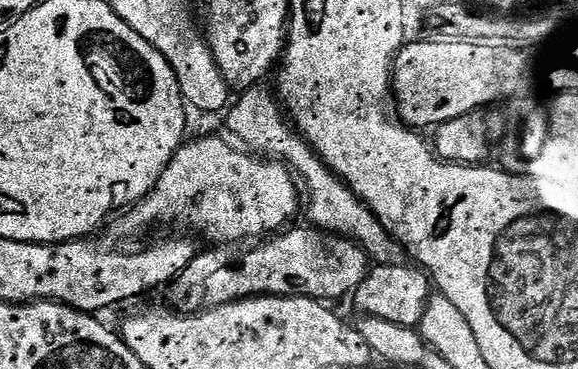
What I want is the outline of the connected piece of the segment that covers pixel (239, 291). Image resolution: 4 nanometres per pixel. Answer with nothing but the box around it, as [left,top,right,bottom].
[167,227,370,314]

